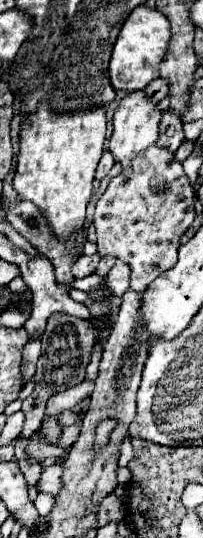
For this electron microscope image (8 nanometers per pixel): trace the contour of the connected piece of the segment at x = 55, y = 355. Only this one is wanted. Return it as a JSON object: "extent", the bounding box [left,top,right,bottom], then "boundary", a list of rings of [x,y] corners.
{"extent":[22,312,94,436],"boundary":[[[54,312],[48,318],[48,332],[44,332],[42,336],[42,358],[38,360],[36,374],[34,374],[36,388],[22,404],[22,412],[26,416],[24,428],[22,428],[24,436],[32,436],[40,428],[42,416],[44,416],[44,404],[48,402],[50,396],[58,392],[66,392],[68,388],[84,380],[86,366],[92,354],[92,344],[94,344],[94,330],[90,330],[90,324],[86,320],[68,316],[64,312]]]}

